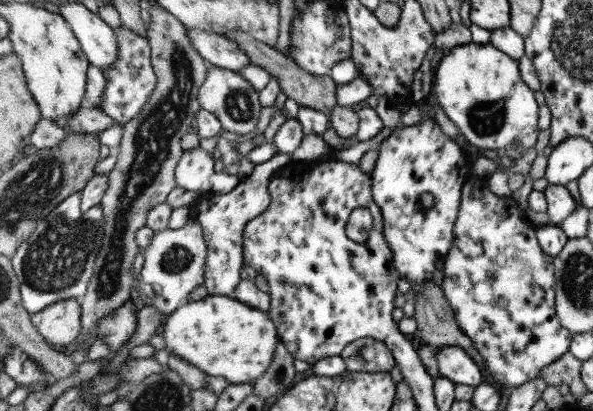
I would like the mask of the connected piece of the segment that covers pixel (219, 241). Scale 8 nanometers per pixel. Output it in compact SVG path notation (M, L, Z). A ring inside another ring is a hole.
M277 152L267 163L251 165L251 171L240 178L237 187L229 193L210 192L195 203L198 210L197 220L210 248L207 254L206 283L209 294L232 295L243 281L241 269L246 262L246 228L271 206L270 181L280 164L293 159L289 153Z

